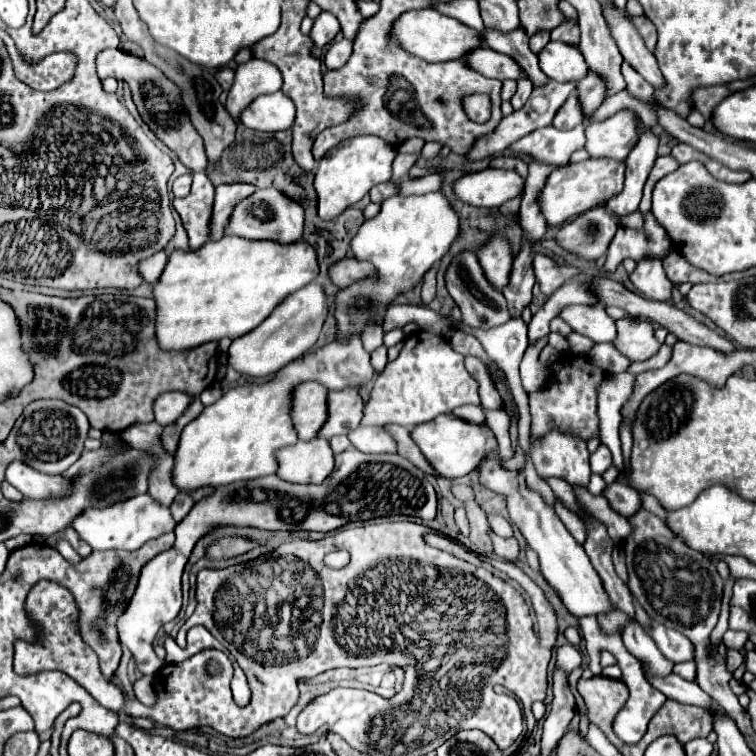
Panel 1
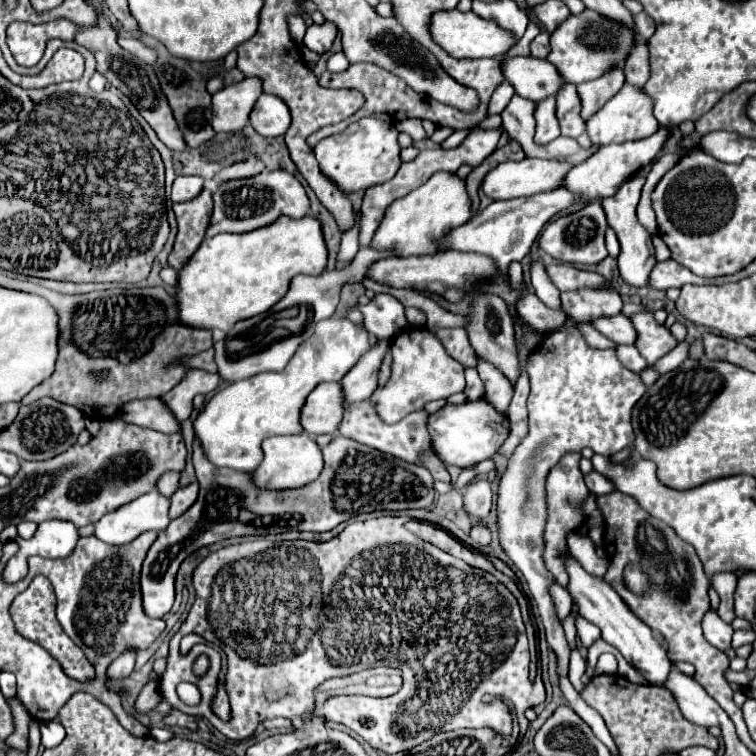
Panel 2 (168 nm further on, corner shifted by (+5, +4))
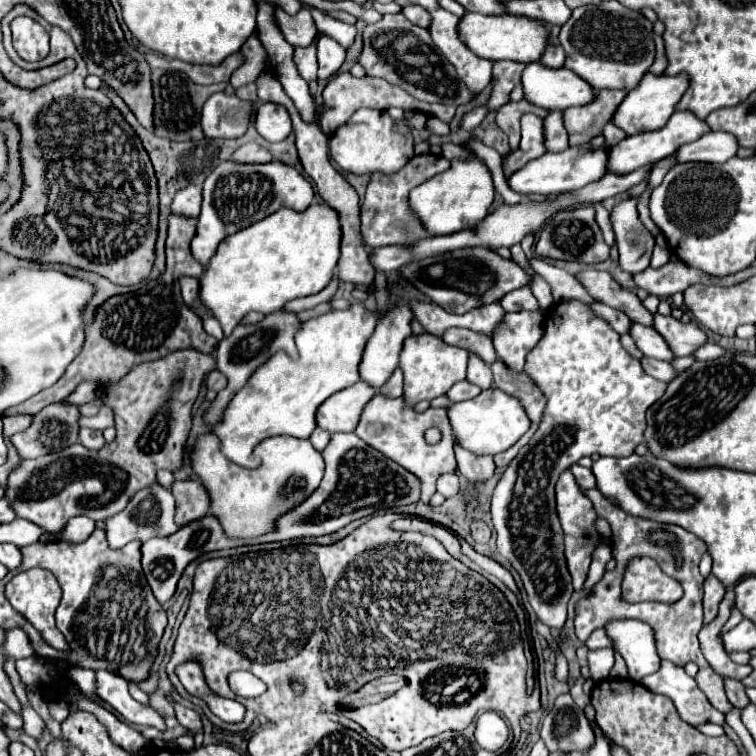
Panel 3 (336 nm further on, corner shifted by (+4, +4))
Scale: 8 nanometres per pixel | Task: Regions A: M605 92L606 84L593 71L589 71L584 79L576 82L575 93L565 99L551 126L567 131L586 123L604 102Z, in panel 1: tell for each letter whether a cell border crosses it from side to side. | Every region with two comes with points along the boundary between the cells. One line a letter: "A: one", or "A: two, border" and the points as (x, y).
A: two, border (575, 93), (581, 108), (584, 122)

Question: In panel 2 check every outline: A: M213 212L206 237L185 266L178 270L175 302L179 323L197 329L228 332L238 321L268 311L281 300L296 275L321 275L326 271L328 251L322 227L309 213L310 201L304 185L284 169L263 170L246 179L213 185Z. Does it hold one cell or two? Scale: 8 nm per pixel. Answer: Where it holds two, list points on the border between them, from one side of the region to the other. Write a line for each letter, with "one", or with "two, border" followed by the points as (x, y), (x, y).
A: two, border (307, 214), (300, 218), (282, 215), (264, 226), (246, 232), (225, 231), (206, 236)

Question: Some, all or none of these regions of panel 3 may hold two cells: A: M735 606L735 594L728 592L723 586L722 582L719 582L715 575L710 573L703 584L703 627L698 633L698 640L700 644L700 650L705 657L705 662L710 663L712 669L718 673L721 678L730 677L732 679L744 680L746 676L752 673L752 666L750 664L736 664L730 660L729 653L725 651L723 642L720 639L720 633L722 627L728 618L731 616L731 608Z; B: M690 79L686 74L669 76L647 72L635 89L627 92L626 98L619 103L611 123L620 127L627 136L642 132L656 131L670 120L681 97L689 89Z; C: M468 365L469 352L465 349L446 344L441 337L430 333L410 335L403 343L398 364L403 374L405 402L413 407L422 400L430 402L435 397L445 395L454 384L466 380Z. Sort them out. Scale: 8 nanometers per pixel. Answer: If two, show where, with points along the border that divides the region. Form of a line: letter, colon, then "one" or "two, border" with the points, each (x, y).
A: two, border (727, 592), (719, 602), (715, 617), (703, 624)
B: one
C: one

